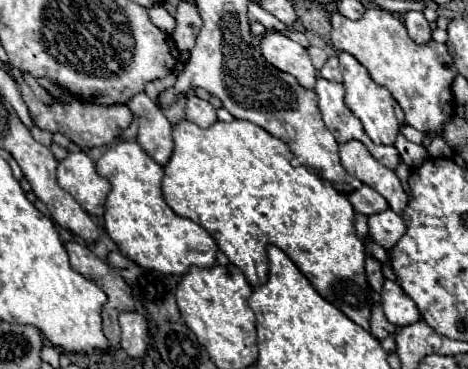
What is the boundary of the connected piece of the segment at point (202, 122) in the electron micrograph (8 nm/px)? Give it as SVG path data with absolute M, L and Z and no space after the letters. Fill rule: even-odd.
M193 92L187 94L185 114L187 114L187 120L189 122L195 122L199 128L207 128L207 126L211 126L217 120L215 108L207 100L197 98Z

